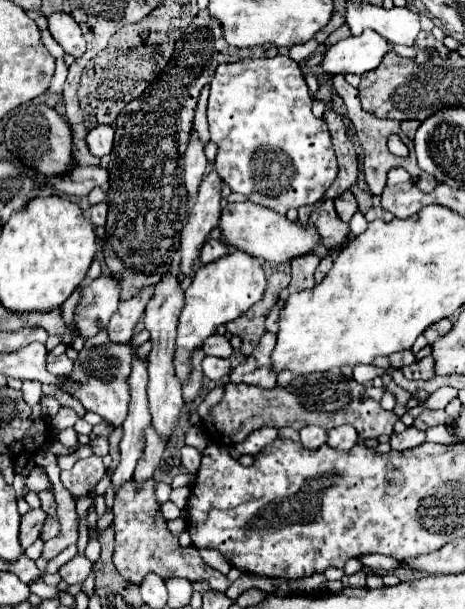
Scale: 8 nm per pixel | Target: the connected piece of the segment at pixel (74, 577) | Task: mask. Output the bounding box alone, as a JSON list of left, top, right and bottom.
[58,555,92,585]

